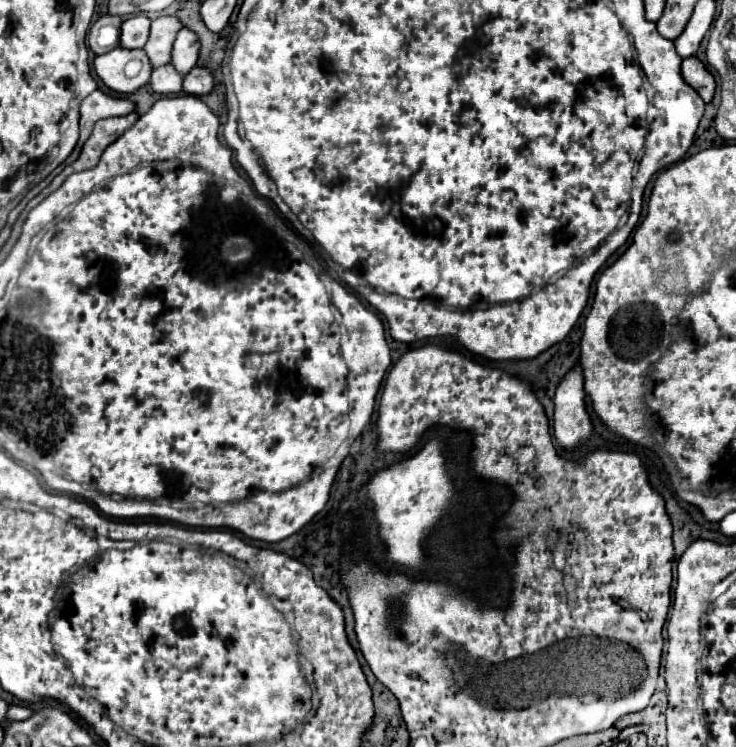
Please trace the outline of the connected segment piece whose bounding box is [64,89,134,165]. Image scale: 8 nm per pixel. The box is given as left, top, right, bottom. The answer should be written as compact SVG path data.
M96 89L90 97L86 97L80 103L80 137L78 137L78 143L76 143L72 155L64 161L64 165L70 163L74 159L74 155L80 153L80 149L82 149L84 141L90 137L96 121L108 119L108 117L128 115L132 111L134 111L132 101L128 101L124 97L114 97L114 95L108 95L108 93L102 93L100 89Z

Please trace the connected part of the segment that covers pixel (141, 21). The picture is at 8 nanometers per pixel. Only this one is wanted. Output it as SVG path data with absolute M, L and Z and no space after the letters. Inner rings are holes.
M144 15L128 17L120 27L120 47L124 49L142 49L146 45L150 31L150 19Z

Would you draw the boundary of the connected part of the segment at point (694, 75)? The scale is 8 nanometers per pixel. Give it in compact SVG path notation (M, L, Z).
M688 57L682 61L682 79L704 99L704 103L712 101L716 83L698 57Z

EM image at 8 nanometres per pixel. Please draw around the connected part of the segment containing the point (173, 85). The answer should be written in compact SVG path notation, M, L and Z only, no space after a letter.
M168 63L168 65L162 65L162 67L158 67L158 69L152 71L150 87L152 87L154 93L160 93L160 95L178 93L182 89L182 77Z

